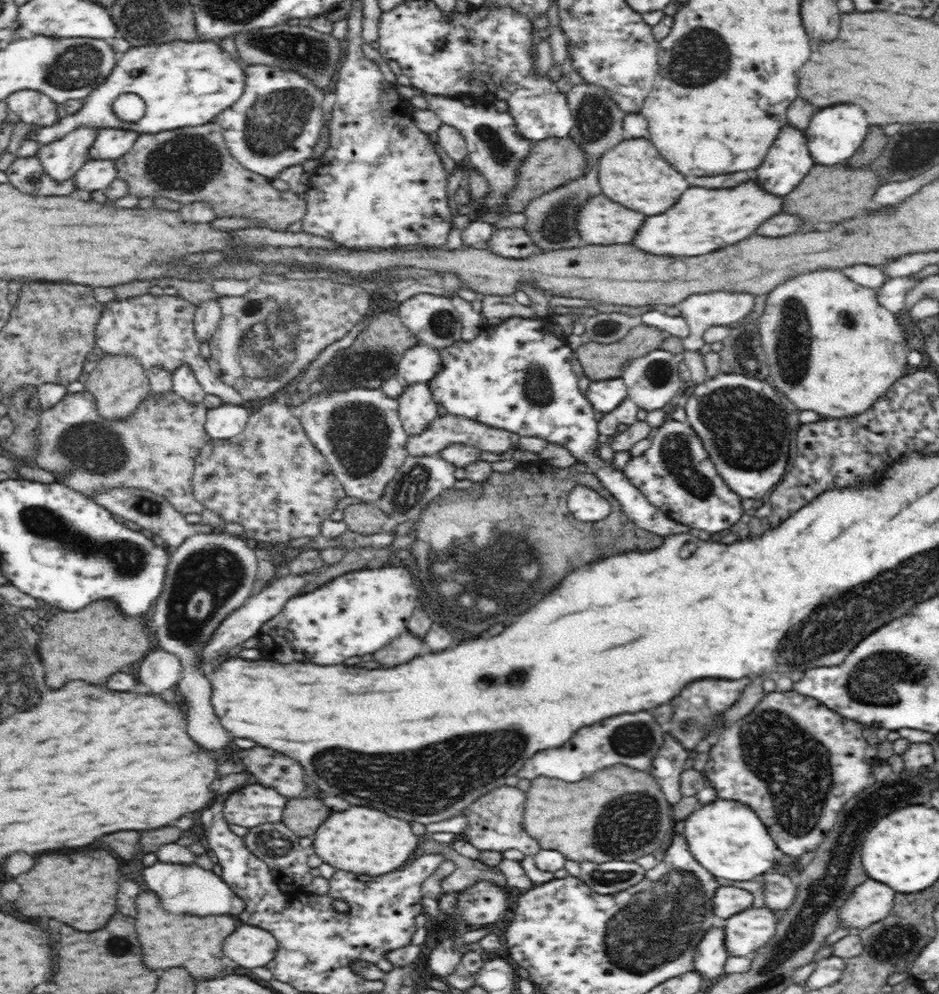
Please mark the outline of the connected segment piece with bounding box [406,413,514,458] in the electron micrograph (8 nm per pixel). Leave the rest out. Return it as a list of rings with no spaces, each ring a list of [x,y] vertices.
[[[447,413],[443,416],[437,415],[420,434],[410,435],[406,442],[406,449],[408,449],[409,457],[435,457],[442,453],[447,446],[455,444],[475,446],[484,452],[491,453],[514,448],[510,441],[510,432],[507,430],[492,428],[469,418]]]

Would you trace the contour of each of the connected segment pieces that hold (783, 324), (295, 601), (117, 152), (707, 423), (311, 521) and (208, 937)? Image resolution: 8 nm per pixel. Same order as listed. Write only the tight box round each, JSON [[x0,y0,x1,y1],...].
[[758,270,915,418],[260,567,418,664],[87,129,140,159],[684,372,792,500],[192,401,346,551],[136,892,236,978]]

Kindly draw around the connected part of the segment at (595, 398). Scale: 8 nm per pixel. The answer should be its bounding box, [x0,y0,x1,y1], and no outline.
[585,377,628,413]

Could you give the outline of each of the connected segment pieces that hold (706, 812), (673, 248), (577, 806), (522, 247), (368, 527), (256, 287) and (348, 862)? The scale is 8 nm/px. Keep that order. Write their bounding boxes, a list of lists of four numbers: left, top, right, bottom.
[[684,800,777,880],[632,182,782,256],[523,765,674,864],[486,228,539,258],[343,502,389,535],[208,280,370,401],[314,806,418,875]]

